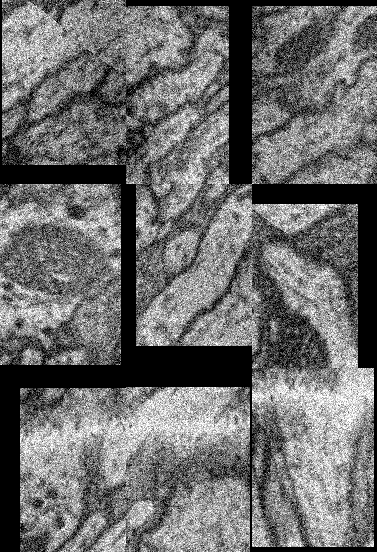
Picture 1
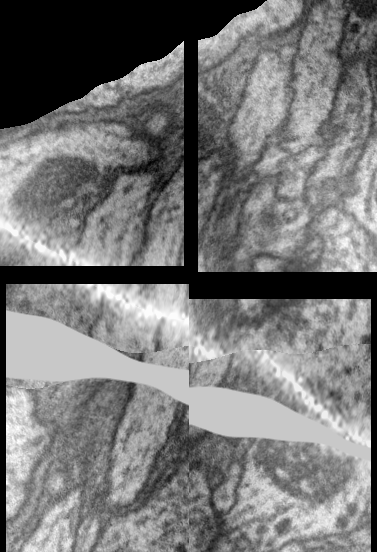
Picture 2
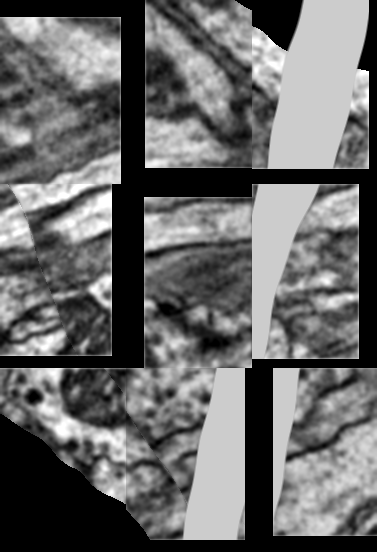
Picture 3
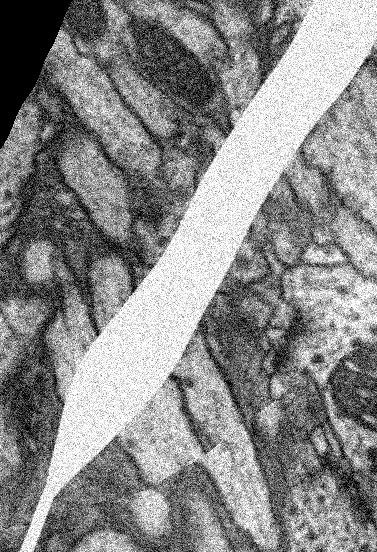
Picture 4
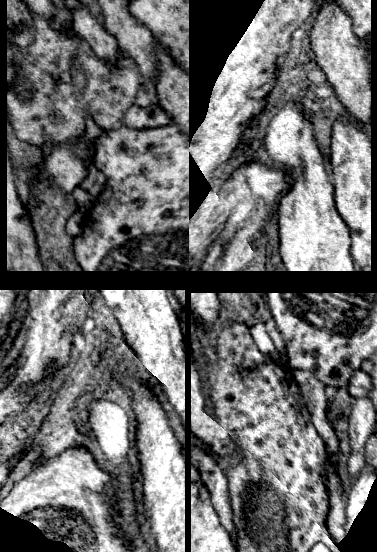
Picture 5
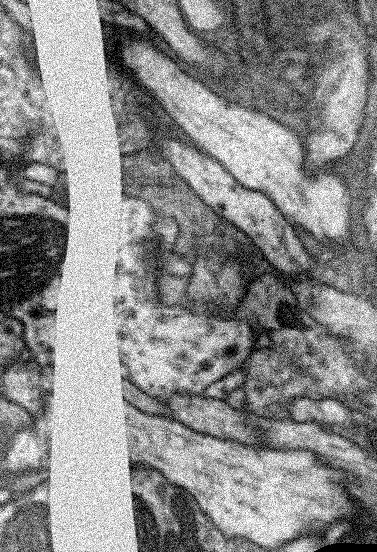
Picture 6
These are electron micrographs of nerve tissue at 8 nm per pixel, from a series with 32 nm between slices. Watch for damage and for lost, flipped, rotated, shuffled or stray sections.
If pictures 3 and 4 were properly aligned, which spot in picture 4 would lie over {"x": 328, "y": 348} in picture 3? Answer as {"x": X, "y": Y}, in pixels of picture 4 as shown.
{"x": 303, "y": 230}

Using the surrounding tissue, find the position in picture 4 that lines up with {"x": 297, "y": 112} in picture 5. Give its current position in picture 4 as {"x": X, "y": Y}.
{"x": 48, "y": 235}

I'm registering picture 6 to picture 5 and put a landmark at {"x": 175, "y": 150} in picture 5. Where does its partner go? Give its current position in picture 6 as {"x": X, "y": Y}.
{"x": 177, "y": 374}

